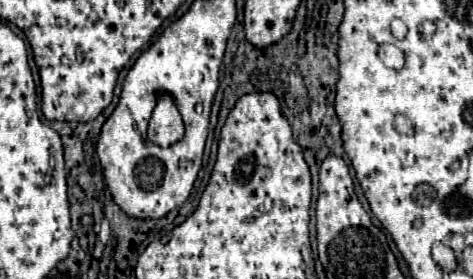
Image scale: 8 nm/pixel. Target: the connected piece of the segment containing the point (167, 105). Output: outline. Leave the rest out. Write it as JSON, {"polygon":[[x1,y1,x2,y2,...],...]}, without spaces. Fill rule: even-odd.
{"polygon":[[160,96,160,102,150,118,148,138,162,148,168,148,184,138,184,120,170,96]]}

